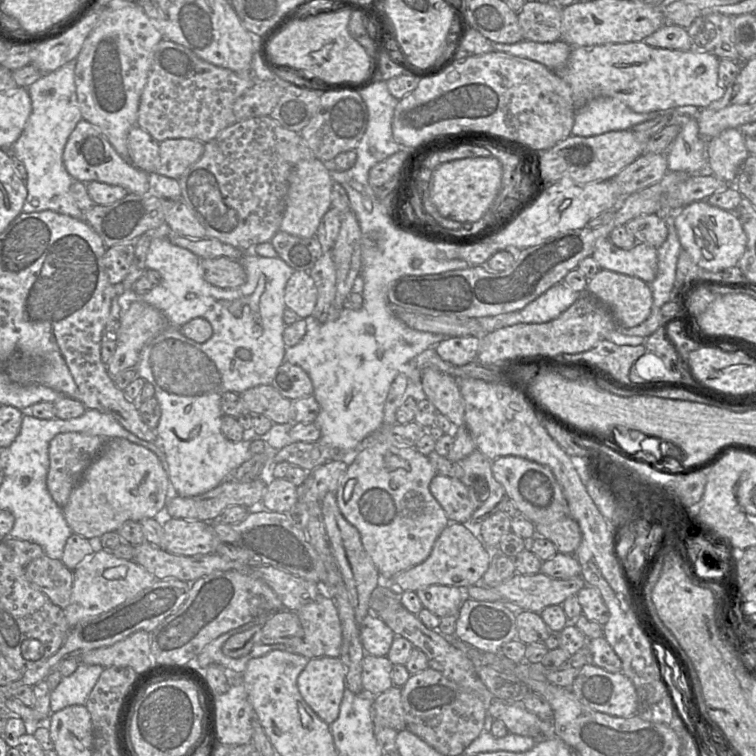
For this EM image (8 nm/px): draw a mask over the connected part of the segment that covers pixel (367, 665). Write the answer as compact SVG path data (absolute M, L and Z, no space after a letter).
M366 654L362 660L363 691L370 696L377 696L393 686L391 671L393 663L387 656Z

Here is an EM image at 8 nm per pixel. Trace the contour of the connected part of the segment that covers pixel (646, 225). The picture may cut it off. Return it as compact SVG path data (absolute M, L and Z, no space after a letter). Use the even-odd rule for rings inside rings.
M660 214L642 215L630 220L625 225L637 243L648 243L659 248L668 236L667 225Z

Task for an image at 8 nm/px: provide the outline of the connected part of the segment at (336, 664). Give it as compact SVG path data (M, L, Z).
M339 657L310 659L297 685L305 702L324 722L330 725L337 719L346 689L346 669Z

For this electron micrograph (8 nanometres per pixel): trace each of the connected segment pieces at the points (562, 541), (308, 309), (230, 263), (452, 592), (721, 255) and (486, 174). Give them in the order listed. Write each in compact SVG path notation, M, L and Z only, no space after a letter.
M562 517L550 524L535 524L536 535L550 540L558 552L574 555L582 539L578 523Z
M296 270L285 286L284 301L287 308L296 312L300 318L312 318L317 302L317 288L309 272Z
M228 257L201 259L202 276L220 288L237 288L246 282L246 272L238 260Z
M430 585L416 593L423 607L439 618L457 615L465 599L464 590L446 585Z
M704 200L684 207L675 217L675 228L682 249L707 271L718 272L736 266L746 249L747 235L736 214L714 207Z
M468 157L439 165L431 177L431 201L444 218L462 224L478 221L490 208L501 187L502 166L491 157Z

